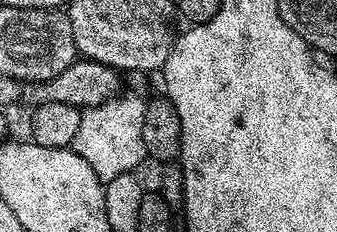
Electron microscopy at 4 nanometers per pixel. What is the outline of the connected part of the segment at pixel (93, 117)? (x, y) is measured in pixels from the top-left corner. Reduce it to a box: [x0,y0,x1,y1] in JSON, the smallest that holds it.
[73,92,145,183]

